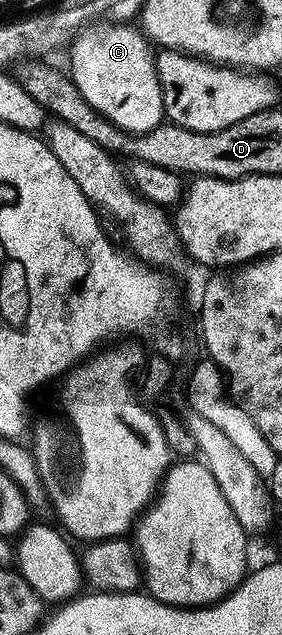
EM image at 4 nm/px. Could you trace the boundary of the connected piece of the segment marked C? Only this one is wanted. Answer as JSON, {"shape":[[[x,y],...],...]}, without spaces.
{"shape":[[[97,26],[81,32],[67,53],[68,71],[79,94],[112,124],[136,134],[155,130],[165,120],[155,52],[144,32],[133,26]]]}

